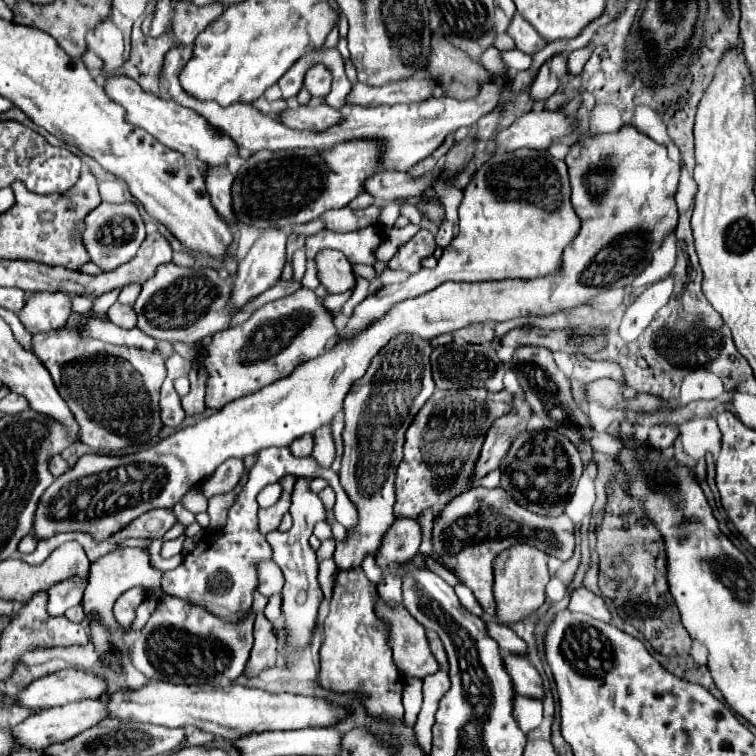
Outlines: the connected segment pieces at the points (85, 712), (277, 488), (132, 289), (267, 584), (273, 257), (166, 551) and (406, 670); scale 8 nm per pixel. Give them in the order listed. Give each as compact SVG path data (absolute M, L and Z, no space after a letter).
M98 698L98 700L82 700L82 702L76 702L76 704L66 704L66 706L58 706L58 708L38 710L36 714L28 716L22 724L16 724L14 728L10 728L10 732L14 732L14 742L16 742L18 748L40 750L42 752L50 744L64 742L64 740L84 732L86 728L102 722L104 716L106 716L106 710L104 710L102 698Z
M274 482L274 484L266 486L266 488L258 494L258 506L260 506L260 508L270 508L270 506L274 506L274 504L280 500L280 496L282 496L282 486L280 486L278 482Z
M126 284L126 288L122 288L118 300L124 304L134 304L134 300L138 298L138 292L140 292L140 284Z
M272 560L258 562L258 590L264 592L264 596L272 596L280 592L284 586L284 576L280 568Z
M276 228L264 232L262 238L254 242L248 256L238 264L238 274L232 290L230 304L242 308L254 296L262 294L282 274L286 262L286 236Z
M180 536L176 540L164 540L164 544L162 544L162 556L164 558L172 558L172 556L180 554L182 542L184 542L184 536Z
M378 598L376 612L390 624L394 664L404 678L424 680L428 674L438 672L438 662L430 652L424 628L408 614L406 608L388 608Z

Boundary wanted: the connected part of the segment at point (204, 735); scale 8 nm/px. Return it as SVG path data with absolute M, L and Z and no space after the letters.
M200 728L196 730L188 730L188 742L190 744L208 744L208 742L212 742L214 740L214 736L210 736L208 732L202 732Z

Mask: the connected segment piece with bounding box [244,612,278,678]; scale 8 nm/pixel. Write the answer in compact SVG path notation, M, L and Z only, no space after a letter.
M262 612L256 614L256 622L254 622L254 648L250 652L250 660L246 664L244 674L248 678L258 676L260 672L272 668L276 664L274 654L276 652L276 636L274 636L274 626L264 618Z

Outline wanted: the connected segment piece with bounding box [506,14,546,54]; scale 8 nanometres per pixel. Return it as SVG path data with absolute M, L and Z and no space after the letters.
M516 14L512 18L512 22L510 22L506 32L514 38L516 48L526 52L526 54L536 54L538 50L542 50L546 46L546 40L520 14Z

